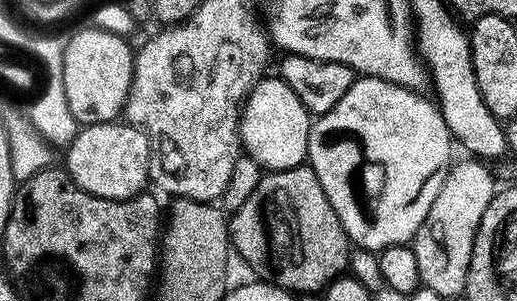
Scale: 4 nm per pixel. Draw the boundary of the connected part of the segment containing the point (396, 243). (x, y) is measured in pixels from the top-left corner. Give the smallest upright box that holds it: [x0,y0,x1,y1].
[305,75,451,259]

